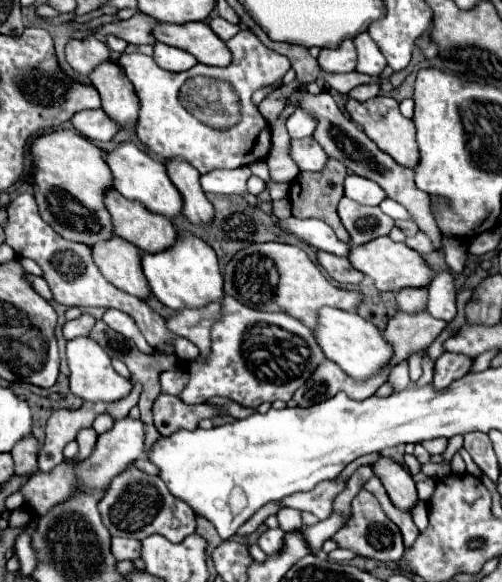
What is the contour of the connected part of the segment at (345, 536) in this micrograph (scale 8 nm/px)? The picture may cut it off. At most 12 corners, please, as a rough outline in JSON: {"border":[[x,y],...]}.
{"border":[[364,489],[332,539],[376,561],[400,561],[400,529]]}

